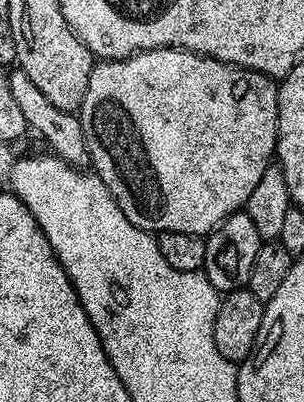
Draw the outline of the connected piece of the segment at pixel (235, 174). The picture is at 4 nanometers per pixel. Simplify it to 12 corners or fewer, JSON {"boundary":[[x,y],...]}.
{"boundary":[[181,47],[95,62],[132,225],[205,237],[278,146],[278,83]]}

